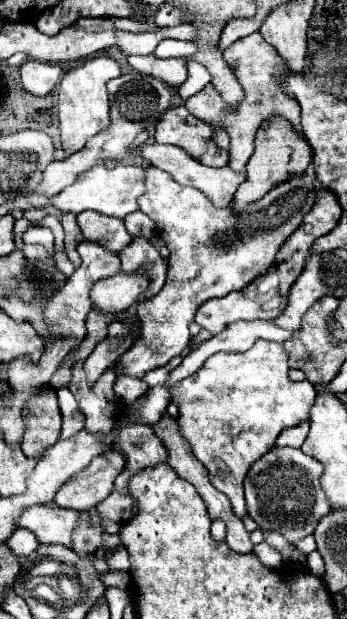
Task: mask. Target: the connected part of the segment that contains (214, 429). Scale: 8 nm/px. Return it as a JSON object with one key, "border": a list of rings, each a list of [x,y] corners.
{"border":[[[259,340],[255,346],[243,354],[215,354],[205,364],[203,370],[195,372],[193,376],[169,386],[173,404],[179,408],[179,430],[187,444],[191,446],[193,456],[207,468],[211,484],[223,492],[233,506],[235,516],[245,516],[245,498],[243,498],[243,478],[257,458],[261,458],[267,450],[273,448],[275,438],[281,434],[283,428],[299,426],[309,418],[309,410],[315,402],[315,388],[309,382],[293,382],[289,380],[289,366],[287,366],[287,352],[283,344]]]}

